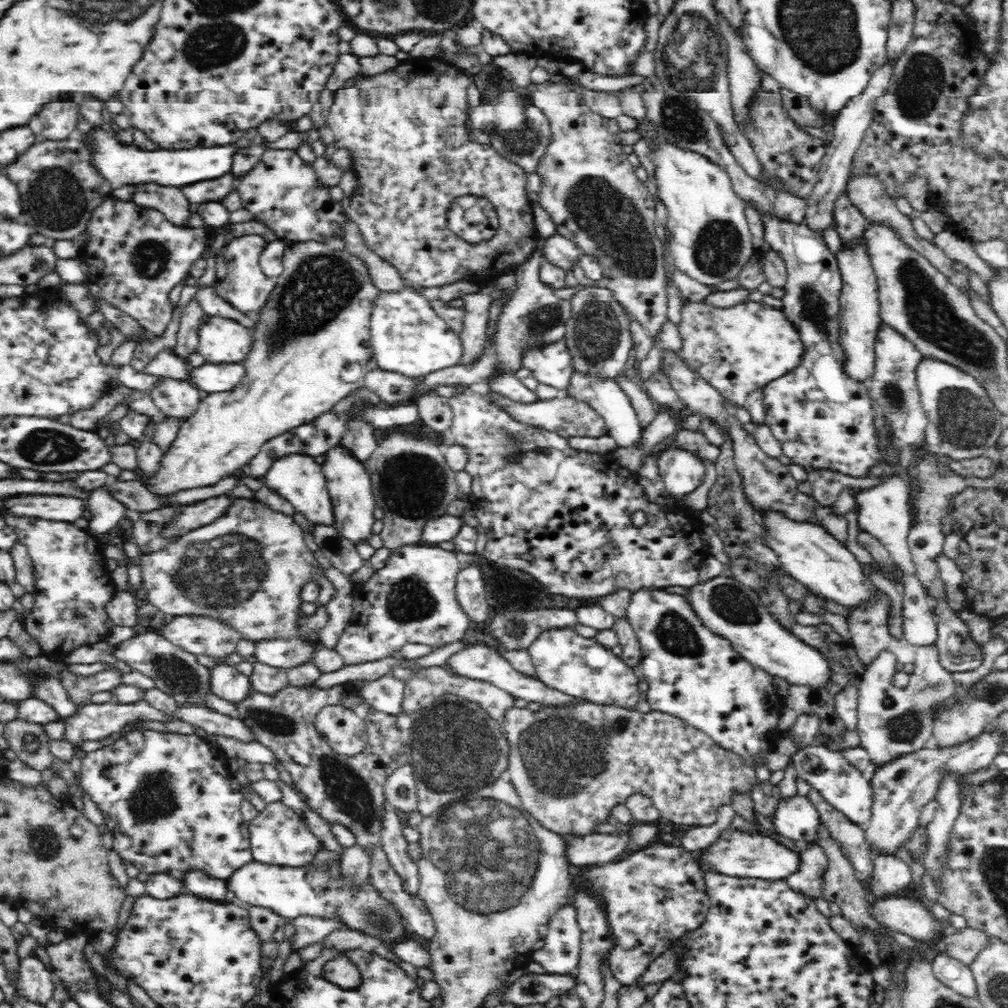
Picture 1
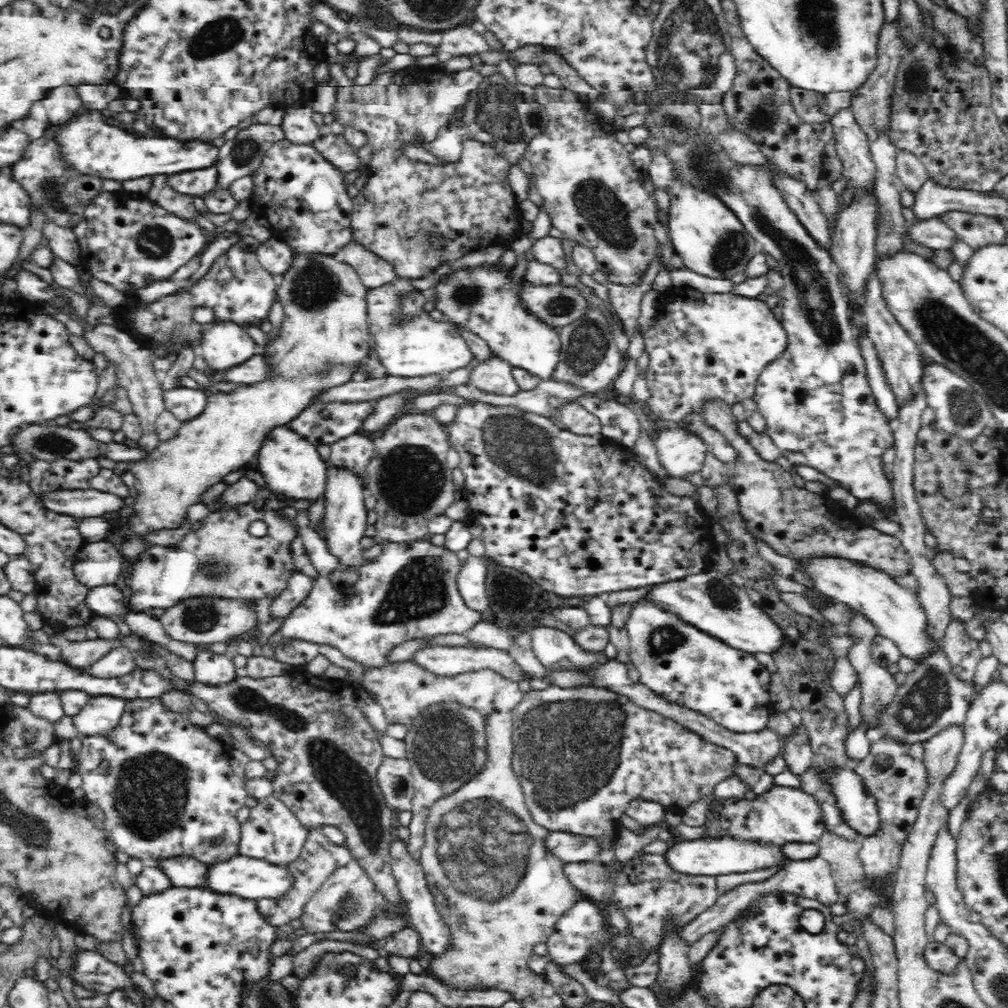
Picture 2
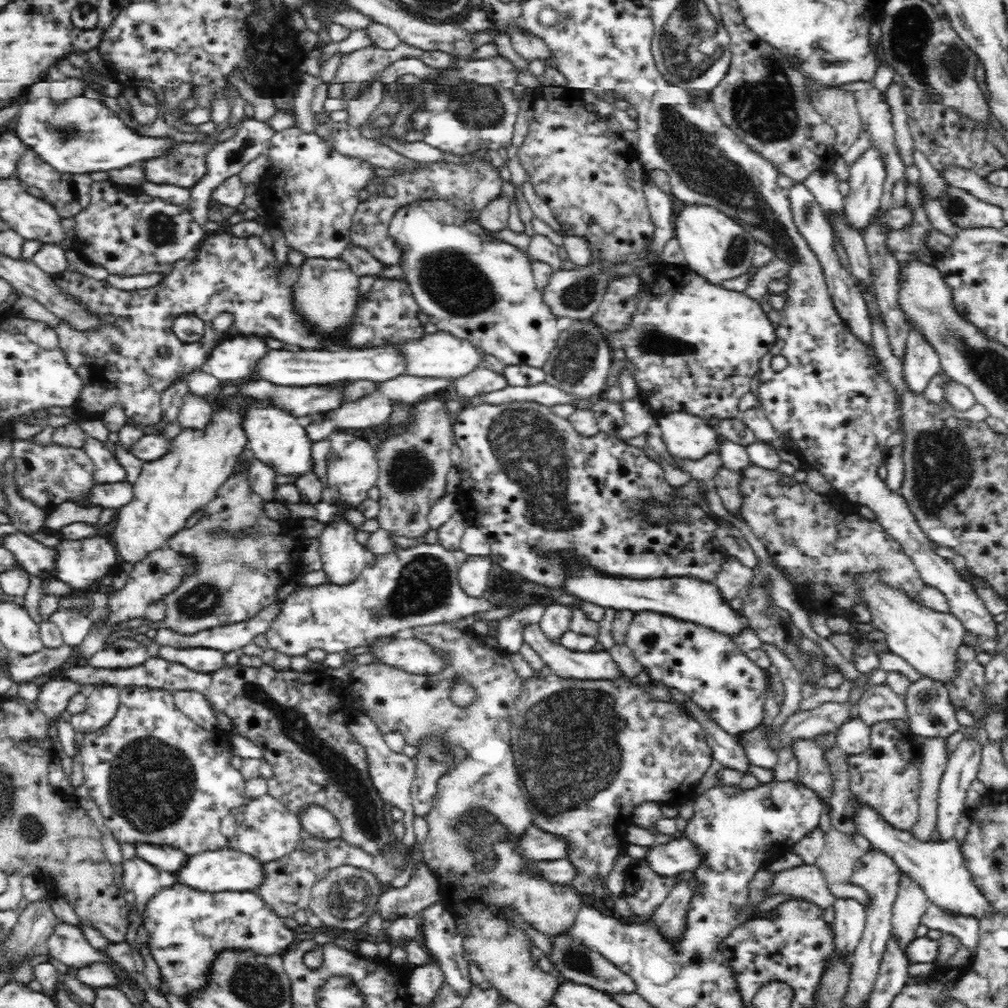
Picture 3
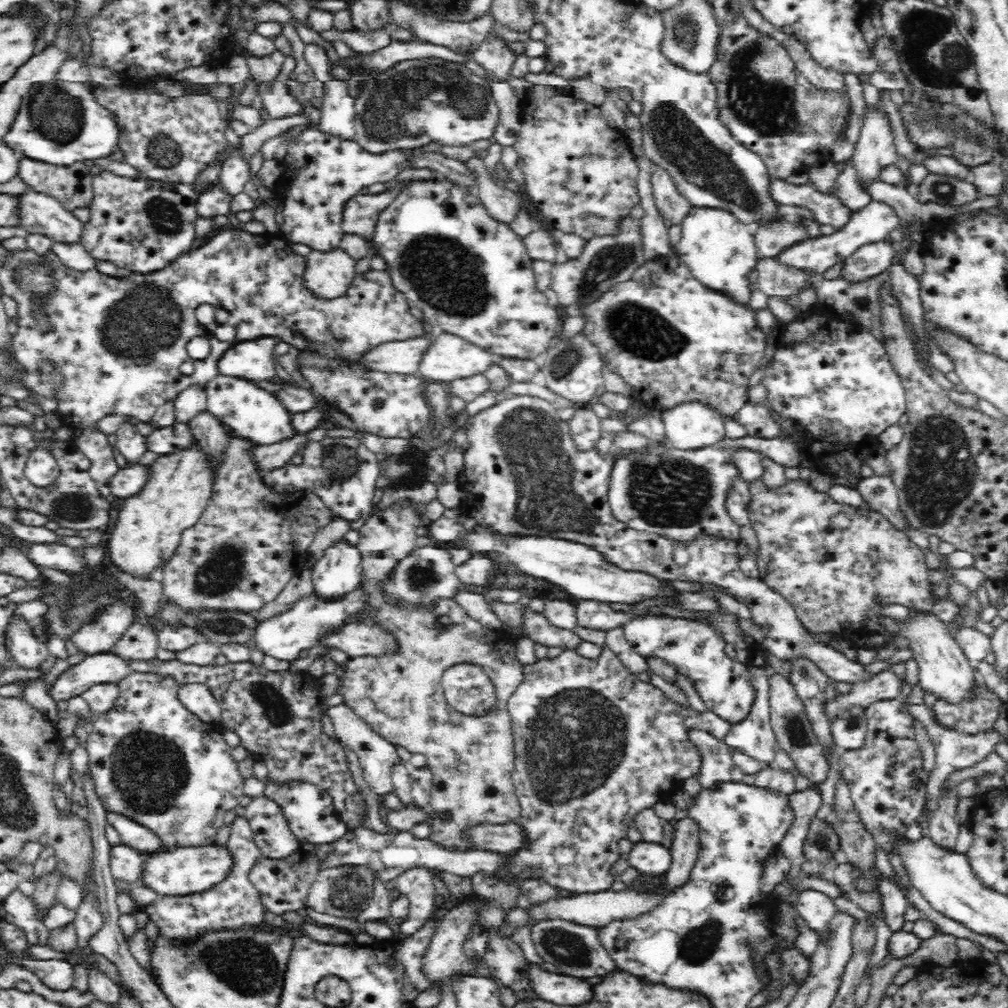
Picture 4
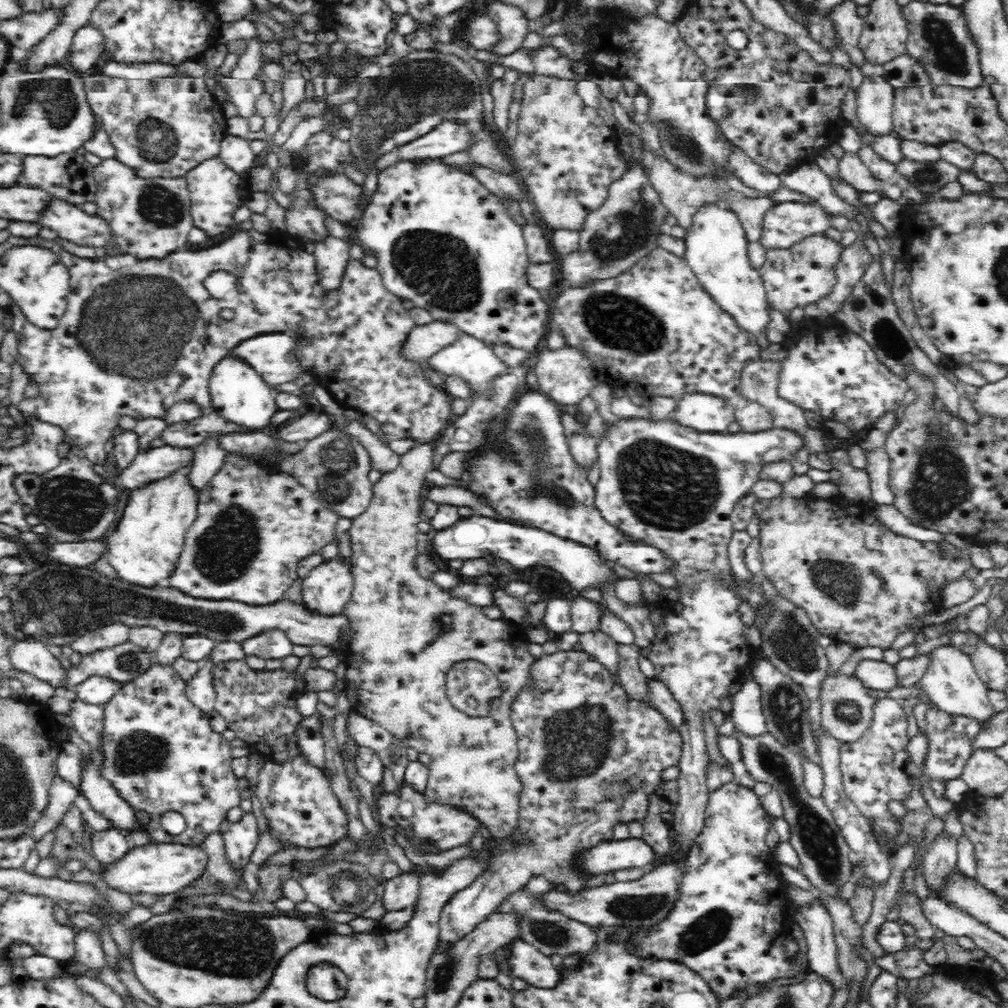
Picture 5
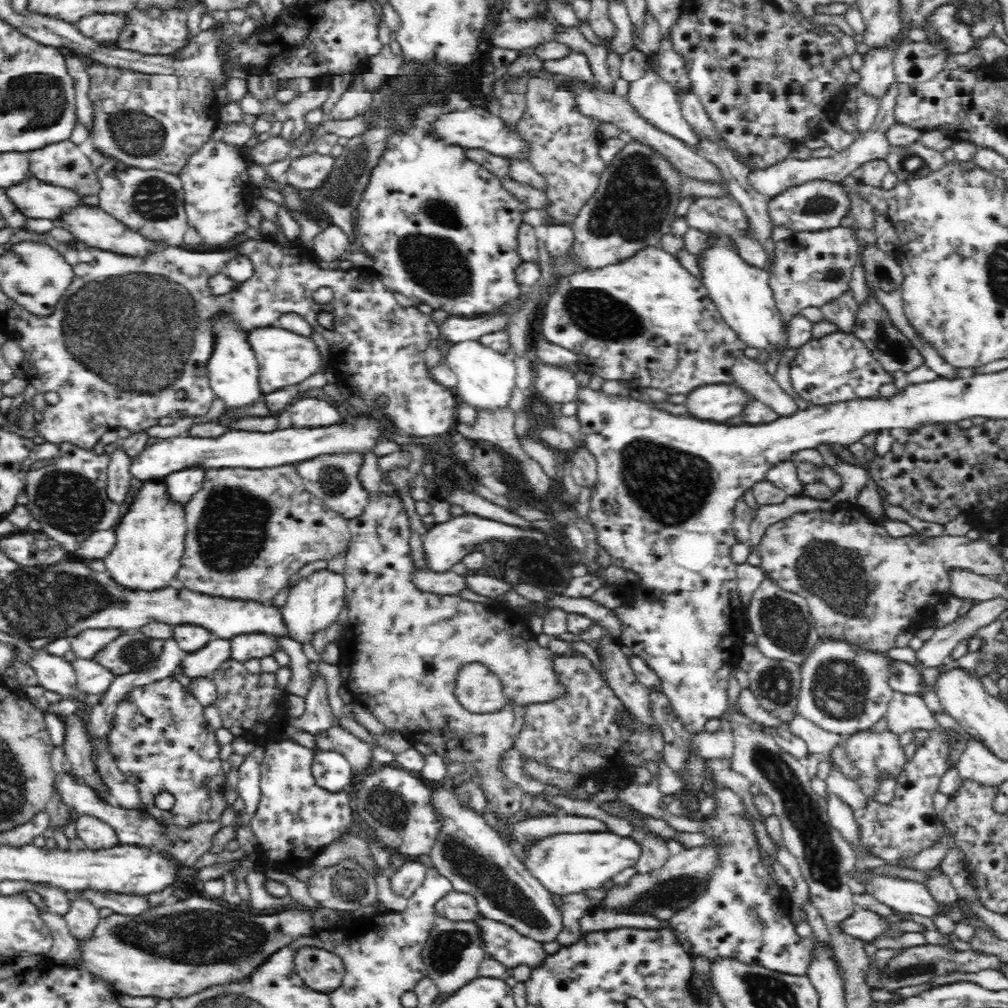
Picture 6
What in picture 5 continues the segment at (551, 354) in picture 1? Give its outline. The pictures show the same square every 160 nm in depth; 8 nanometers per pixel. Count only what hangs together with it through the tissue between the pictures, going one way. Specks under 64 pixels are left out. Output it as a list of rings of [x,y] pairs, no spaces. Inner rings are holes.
[[[442,157],[425,158],[425,159],[398,159],[390,166],[381,168],[377,171],[378,188],[368,196],[368,202],[362,210],[361,217],[358,218],[354,225],[355,240],[364,248],[368,248],[373,256],[376,256],[376,271],[382,277],[383,285],[395,297],[401,299],[412,300],[412,304],[418,308],[427,310],[433,320],[452,321],[462,329],[462,332],[481,339],[487,345],[492,343],[506,343],[508,345],[522,348],[527,353],[536,350],[540,339],[546,334],[546,326],[548,326],[549,308],[544,301],[544,294],[536,288],[532,288],[526,279],[526,270],[531,263],[526,253],[526,245],[524,240],[523,225],[519,225],[508,214],[508,208],[504,206],[504,202],[500,200],[480,181],[474,173],[464,170],[456,165],[446,164]]]

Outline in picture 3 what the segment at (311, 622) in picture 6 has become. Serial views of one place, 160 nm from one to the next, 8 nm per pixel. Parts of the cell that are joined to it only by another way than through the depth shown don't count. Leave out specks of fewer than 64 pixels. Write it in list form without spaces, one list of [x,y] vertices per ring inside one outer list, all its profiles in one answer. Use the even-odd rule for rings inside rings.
[[[344,518],[326,524],[319,537],[322,572],[328,583],[346,586],[366,568],[369,555],[355,538],[356,529]]]

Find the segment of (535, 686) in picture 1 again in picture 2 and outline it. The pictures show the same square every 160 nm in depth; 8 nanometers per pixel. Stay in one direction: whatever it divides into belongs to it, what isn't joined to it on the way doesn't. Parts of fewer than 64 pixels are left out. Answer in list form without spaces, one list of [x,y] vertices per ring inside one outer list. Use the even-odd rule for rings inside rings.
[[[422,645],[418,647],[410,655],[409,658],[412,664],[418,664],[420,668],[424,668],[426,672],[430,674],[436,674],[436,676],[454,676],[455,674],[460,674],[466,672],[467,670],[478,670],[482,667],[490,667],[497,670],[498,673],[506,675],[506,677],[520,682],[524,680],[527,675],[521,670],[520,665],[514,661],[510,656],[510,653],[498,650],[492,647],[486,648],[474,648],[474,647],[451,647],[442,645]]]

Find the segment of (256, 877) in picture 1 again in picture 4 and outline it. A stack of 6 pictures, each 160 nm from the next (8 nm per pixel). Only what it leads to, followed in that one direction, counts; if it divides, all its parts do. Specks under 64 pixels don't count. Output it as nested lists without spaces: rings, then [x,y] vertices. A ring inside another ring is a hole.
[[[175,846],[173,849],[160,849],[142,854],[143,863],[137,884],[150,888],[161,896],[182,896],[199,893],[226,876],[231,867],[232,857],[224,846]]]

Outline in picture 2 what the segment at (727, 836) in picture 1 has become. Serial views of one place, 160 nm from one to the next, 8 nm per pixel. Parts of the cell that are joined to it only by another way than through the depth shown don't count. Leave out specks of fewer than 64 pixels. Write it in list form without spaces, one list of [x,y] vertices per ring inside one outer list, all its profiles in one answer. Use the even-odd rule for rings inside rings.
[[[674,838],[674,846],[670,846],[668,850],[664,851],[663,857],[664,862],[674,872],[692,876],[718,876],[733,872],[750,872],[787,860],[778,846],[756,845],[754,842],[745,842],[735,838],[702,838],[687,841]]]

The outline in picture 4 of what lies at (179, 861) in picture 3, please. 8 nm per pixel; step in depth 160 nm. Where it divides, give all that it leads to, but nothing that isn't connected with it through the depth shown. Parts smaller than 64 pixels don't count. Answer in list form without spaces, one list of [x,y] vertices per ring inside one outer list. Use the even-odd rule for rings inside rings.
[[[106,811],[106,818],[118,831],[121,842],[134,847],[138,852],[146,854],[164,849],[152,829],[137,823],[132,818],[114,811]]]

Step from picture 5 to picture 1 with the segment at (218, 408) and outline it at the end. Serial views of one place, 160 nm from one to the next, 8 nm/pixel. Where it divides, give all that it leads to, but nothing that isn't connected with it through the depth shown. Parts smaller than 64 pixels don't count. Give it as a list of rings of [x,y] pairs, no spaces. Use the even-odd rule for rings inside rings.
[[[304,453],[282,455],[271,463],[262,480],[274,494],[290,502],[296,512],[304,515],[309,521],[332,526],[333,513],[326,478],[322,465],[318,464],[312,455]]]

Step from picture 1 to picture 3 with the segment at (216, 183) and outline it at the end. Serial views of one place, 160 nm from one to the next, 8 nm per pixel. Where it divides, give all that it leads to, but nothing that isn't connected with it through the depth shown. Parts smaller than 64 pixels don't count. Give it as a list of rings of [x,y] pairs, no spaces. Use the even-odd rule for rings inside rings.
[[[208,120],[208,122],[196,126],[196,134],[204,136],[204,140],[194,140],[194,142],[175,141],[158,158],[144,159],[144,162],[141,162],[139,165],[144,170],[146,180],[156,184],[174,184],[188,189],[194,186],[205,175],[208,153],[218,144],[218,130],[219,128],[216,128],[216,124],[212,120]]]

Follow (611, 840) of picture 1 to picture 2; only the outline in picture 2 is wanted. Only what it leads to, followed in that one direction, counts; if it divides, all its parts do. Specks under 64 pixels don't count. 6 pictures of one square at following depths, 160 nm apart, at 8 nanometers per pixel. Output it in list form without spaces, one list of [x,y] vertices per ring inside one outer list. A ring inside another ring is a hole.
[[[548,831],[543,843],[547,852],[562,863],[596,860],[600,854],[598,840],[576,834]]]

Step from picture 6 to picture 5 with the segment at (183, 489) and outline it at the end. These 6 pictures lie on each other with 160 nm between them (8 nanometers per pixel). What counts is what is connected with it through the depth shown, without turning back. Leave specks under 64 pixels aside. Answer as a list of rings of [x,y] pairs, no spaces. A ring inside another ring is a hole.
[[[210,436],[209,439],[194,447],[195,460],[193,466],[187,471],[188,483],[196,492],[203,490],[210,483],[227,459],[228,451],[219,446],[218,437]]]

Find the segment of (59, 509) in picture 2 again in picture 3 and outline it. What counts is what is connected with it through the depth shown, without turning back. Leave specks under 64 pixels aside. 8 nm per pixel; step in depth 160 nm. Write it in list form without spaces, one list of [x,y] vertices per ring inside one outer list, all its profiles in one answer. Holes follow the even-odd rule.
[[[114,482],[95,484],[91,488],[91,502],[92,506],[99,506],[102,509],[120,509],[131,502],[134,497],[133,484],[130,482]]]

